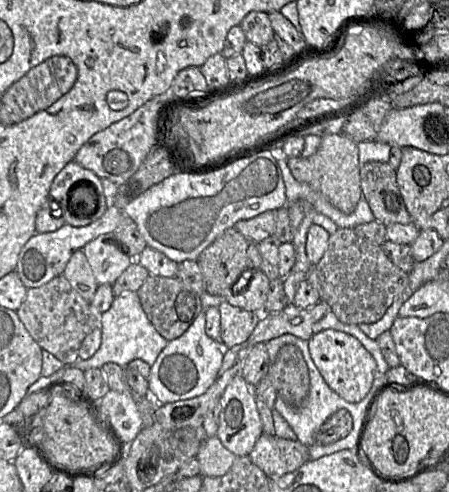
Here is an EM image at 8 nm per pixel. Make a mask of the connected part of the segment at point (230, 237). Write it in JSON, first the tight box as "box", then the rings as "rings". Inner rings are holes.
{"box":[196,227,262,297],"rings":[[[232,227],[221,233],[196,261],[203,274],[205,291],[214,296],[227,297],[232,294],[230,287],[243,270],[251,274],[251,269],[260,269],[262,256],[258,243],[246,238]]]}

